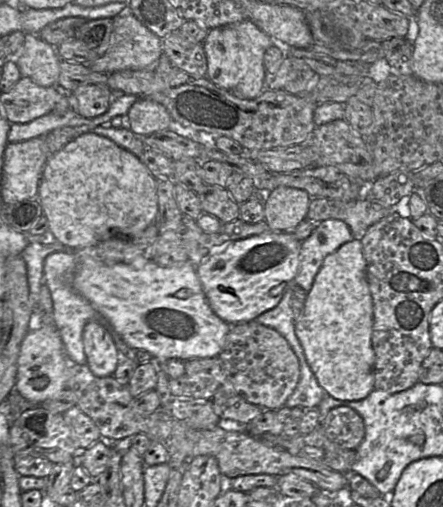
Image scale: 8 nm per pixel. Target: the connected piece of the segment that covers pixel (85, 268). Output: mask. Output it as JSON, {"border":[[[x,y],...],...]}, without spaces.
{"border":[[[150,259],[140,269],[125,263],[108,265],[98,261],[82,261],[78,263],[72,285],[109,322],[129,347],[146,350],[152,355],[150,362],[155,366],[157,373],[156,391],[161,401],[160,408],[168,413],[174,397],[169,391],[169,378],[161,369],[160,363],[168,358],[187,361],[194,358],[218,357],[231,328],[231,325],[219,318],[210,307],[199,281],[196,266],[188,260],[164,267]]]}

